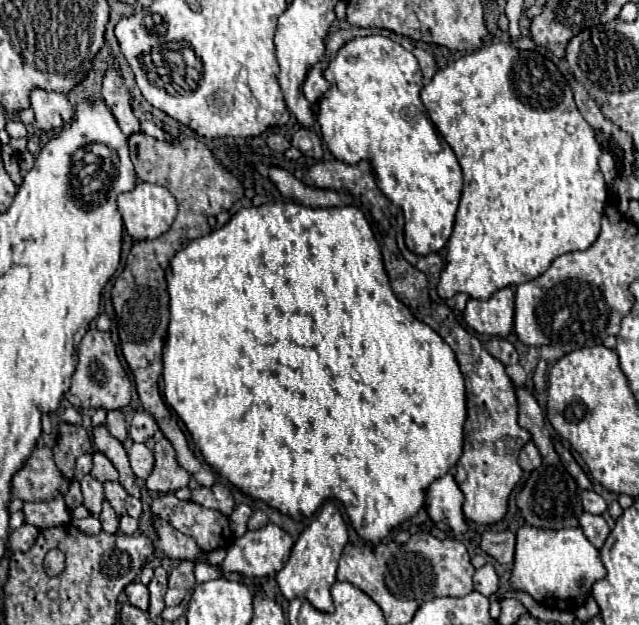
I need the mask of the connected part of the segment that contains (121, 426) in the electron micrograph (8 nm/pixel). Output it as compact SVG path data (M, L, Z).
M112 410L108 412L106 416L106 428L108 432L118 438L118 440L126 440L128 438L128 428L126 428L126 420L124 420L124 414L120 410Z

